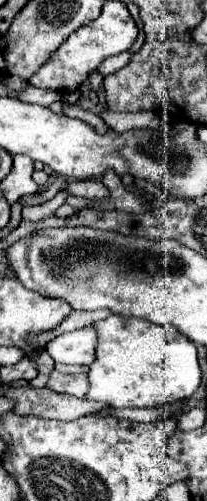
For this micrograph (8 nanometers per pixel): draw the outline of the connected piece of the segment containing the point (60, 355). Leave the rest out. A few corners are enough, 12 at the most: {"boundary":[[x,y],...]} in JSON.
{"boundary":[[83,328],[57,336],[47,352],[61,364],[91,364],[97,332]]}

